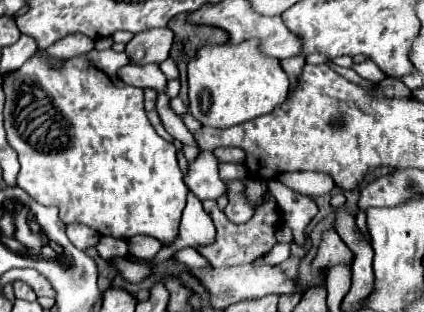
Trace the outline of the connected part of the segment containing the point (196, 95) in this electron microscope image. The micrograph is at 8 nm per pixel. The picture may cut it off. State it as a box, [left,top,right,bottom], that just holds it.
[188,41,288,129]

